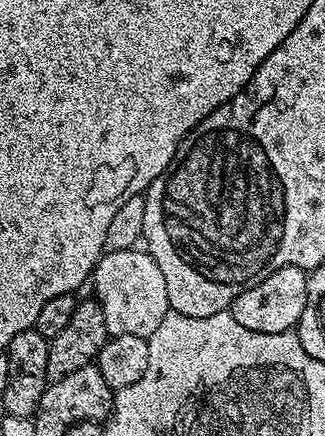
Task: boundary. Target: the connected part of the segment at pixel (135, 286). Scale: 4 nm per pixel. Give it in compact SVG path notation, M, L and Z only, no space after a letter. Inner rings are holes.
M146 250L108 251L99 258L93 272L94 298L105 313L108 336L132 335L147 339L161 325L169 310L165 276Z

